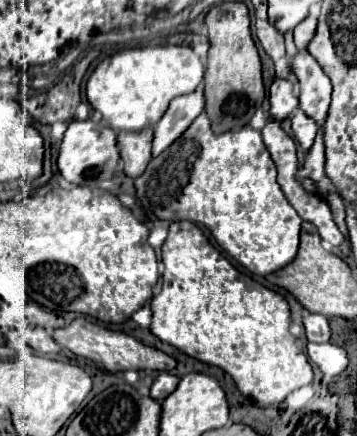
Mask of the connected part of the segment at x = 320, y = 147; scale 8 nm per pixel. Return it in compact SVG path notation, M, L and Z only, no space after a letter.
M318 132L318 138L316 138L316 144L308 152L304 168L308 170L308 176L316 182L316 188L318 188L320 196L326 196L326 192L330 188L330 180L324 172L324 144L320 140L320 132Z

